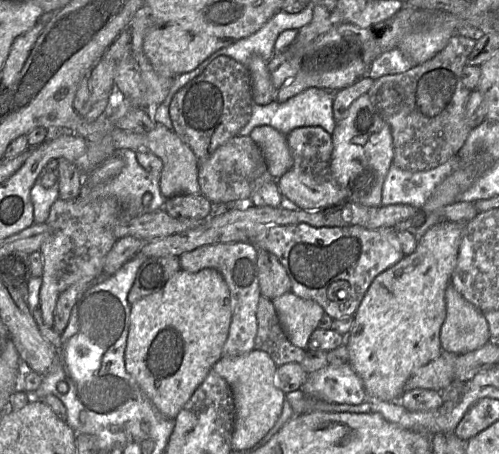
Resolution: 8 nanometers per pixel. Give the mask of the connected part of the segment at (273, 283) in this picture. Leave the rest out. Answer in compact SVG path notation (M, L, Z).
M256 248L256 250L261 296L273 300L290 292L289 276L278 258L264 249Z

